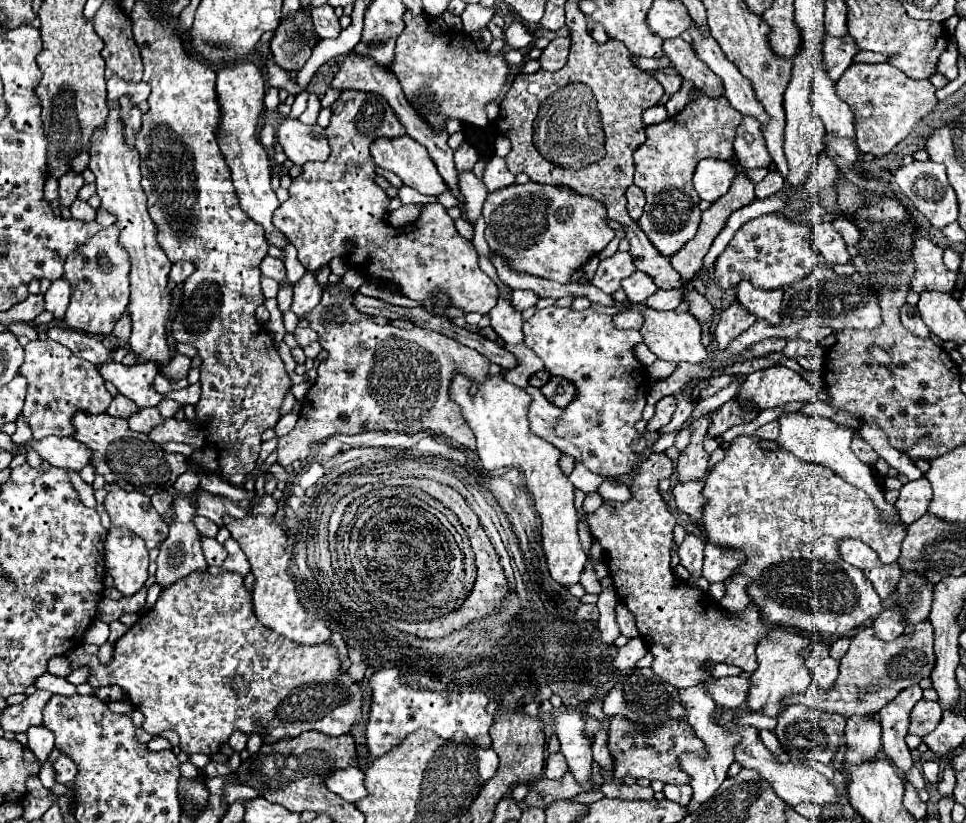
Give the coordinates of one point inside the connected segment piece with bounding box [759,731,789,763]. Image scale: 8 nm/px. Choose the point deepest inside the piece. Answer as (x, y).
(768, 739)

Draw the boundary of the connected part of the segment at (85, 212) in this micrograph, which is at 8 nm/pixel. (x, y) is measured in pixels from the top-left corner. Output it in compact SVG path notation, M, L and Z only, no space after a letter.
M75 199L75 203L71 205L71 215L73 215L75 219L79 219L79 221L89 223L89 221L95 219L95 209L93 209L87 201L83 201L83 199Z

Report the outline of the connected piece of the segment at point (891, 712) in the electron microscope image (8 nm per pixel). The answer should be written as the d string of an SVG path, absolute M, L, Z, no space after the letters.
M915 685L903 689L889 703L889 707L883 707L883 711L879 711L879 721L883 727L883 751L903 773L909 773L913 769L913 757L905 745L905 735L911 709L921 697L921 687Z

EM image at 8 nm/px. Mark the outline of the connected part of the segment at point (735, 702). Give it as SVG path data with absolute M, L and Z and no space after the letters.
M709 677L705 683L719 707L741 707L747 701L751 687L751 681L743 677Z

